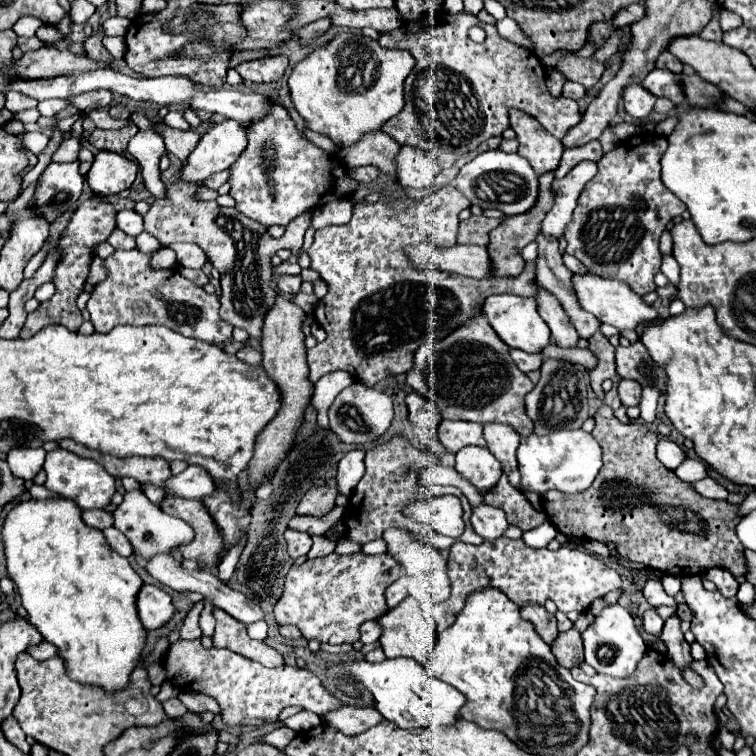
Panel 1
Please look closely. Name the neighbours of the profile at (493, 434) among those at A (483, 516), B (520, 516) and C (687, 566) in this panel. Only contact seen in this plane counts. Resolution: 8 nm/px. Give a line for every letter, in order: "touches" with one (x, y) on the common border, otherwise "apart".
A: apart
B: touches (522, 492)
C: touches (541, 503)

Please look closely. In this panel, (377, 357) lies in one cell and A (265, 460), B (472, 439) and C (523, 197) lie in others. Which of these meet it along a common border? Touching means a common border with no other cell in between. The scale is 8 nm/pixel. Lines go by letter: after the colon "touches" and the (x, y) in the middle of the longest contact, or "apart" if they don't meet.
A: touches (308, 368)
B: apart
C: touches (463, 194)

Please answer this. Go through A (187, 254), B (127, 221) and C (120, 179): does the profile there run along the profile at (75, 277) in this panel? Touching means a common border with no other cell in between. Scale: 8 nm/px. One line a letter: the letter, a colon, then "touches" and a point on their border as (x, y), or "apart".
A: apart
B: touches (114, 220)
C: touches (99, 196)

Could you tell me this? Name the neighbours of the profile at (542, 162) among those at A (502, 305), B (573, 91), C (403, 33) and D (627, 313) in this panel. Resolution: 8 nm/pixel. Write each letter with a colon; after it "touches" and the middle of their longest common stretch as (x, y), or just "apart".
A: apart
B: apart
C: touches (532, 118)
D: apart

